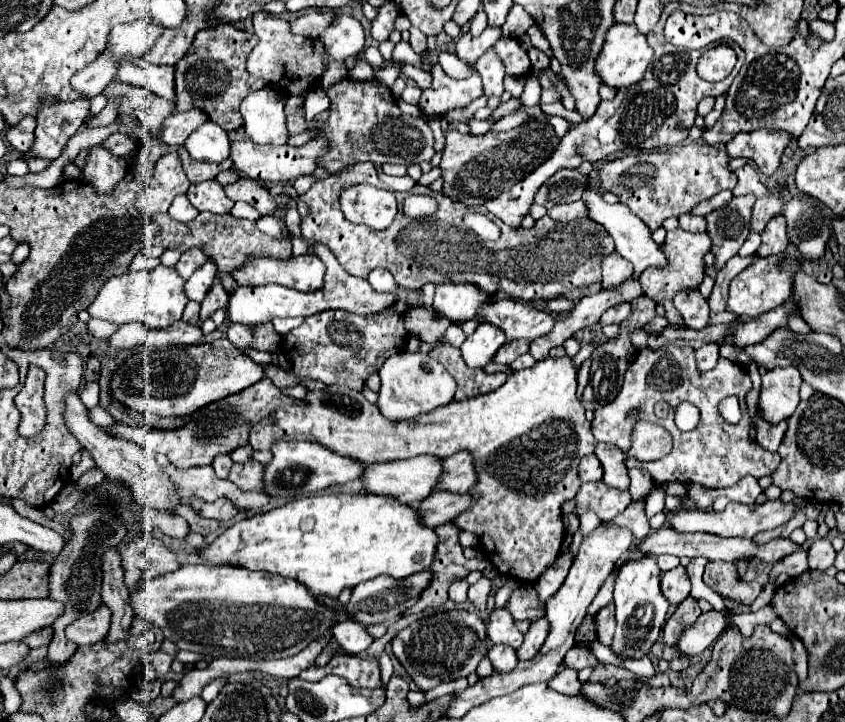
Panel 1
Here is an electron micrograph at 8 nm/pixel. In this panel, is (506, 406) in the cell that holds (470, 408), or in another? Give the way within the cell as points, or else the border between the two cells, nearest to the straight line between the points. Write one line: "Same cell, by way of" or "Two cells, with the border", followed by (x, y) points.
Same cell, by way of (488, 412)

